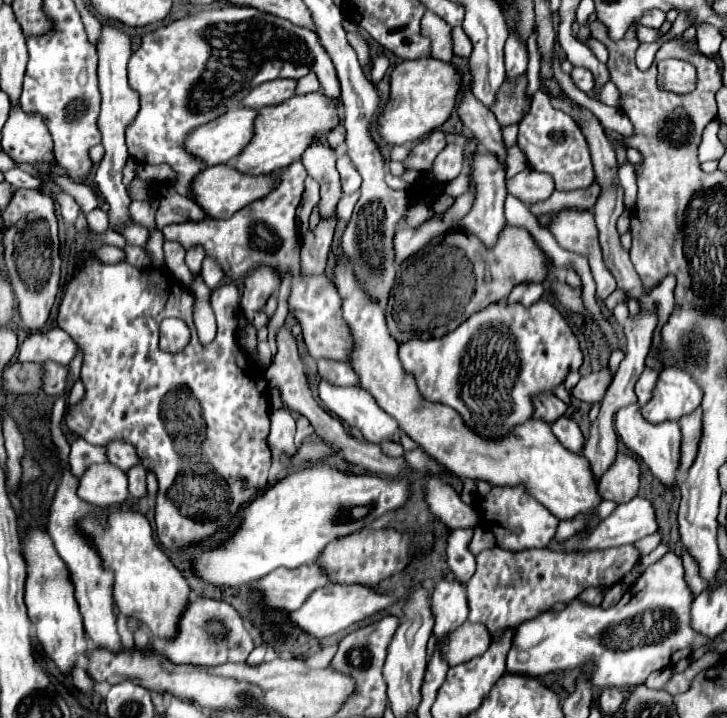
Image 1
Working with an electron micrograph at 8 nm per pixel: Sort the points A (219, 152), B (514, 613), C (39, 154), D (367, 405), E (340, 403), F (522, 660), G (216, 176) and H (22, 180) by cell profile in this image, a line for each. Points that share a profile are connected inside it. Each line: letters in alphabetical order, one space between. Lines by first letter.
A
B
C
D E
F
G
H

